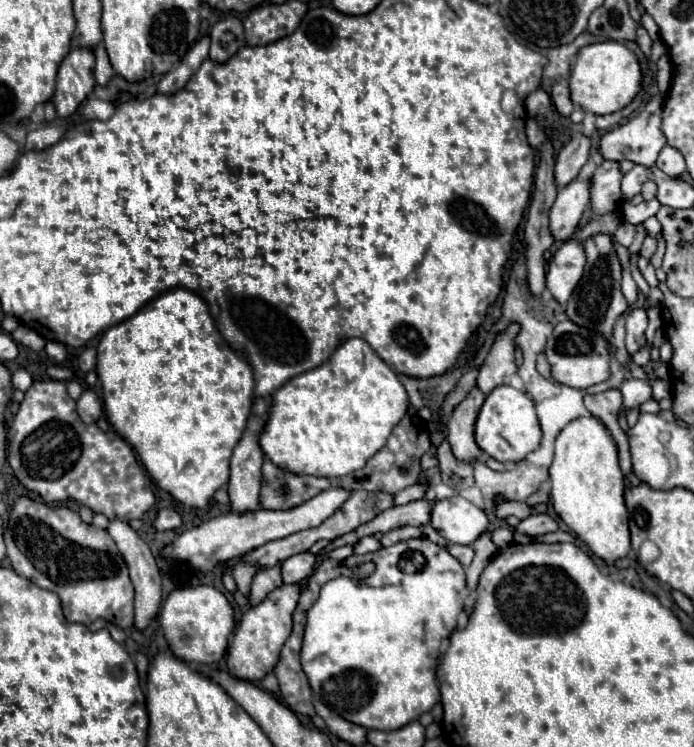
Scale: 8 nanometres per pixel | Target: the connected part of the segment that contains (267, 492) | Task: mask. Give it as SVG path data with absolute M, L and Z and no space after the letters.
M268 459L264 461L262 473L264 481L260 491L260 505L264 509L292 509L330 487L330 481L324 477L294 475L276 467Z

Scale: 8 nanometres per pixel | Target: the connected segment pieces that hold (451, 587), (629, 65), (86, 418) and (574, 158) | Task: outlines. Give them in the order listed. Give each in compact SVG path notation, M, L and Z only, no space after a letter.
M428 537L400 541L368 555L352 555L346 559L346 565L356 567L366 561L376 565L370 577L362 581L336 577L320 589L318 601L308 611L300 657L314 695L334 713L366 729L388 731L418 719L420 713L430 711L440 699L434 679L440 645L456 629L456 619L464 609L470 589L466 587L466 575L460 561Z
M602 41L580 49L570 73L570 97L584 111L608 115L624 109L642 89L642 67L638 57L618 41Z
M86 389L78 399L78 415L84 423L96 423L102 415L102 403L98 401L96 393Z
M576 135L570 139L556 159L556 185L568 185L572 179L576 179L590 157L590 149L592 141L586 135Z

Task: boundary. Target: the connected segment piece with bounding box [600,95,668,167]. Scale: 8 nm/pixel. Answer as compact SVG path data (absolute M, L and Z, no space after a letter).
M656 95L654 99L650 99L650 103L644 107L642 113L638 113L634 119L630 119L628 123L608 131L602 139L600 139L600 151L604 155L604 159L614 159L614 161L632 161L632 163L640 163L640 165L654 165L658 153L662 151L662 147L668 143L662 129L660 129L660 113L662 113L662 97Z

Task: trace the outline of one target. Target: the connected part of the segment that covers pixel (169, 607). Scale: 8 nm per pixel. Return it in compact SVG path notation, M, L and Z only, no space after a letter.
M184 587L176 589L168 595L162 615L160 615L162 629L166 633L170 649L176 657L188 663L216 663L224 657L228 635L234 631L234 609L228 599L214 587Z

